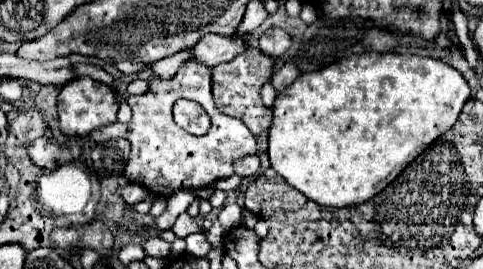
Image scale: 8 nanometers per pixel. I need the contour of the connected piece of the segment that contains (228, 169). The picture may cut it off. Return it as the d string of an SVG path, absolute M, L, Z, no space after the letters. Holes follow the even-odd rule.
M184 62L172 80L150 80L150 90L142 96L128 96L132 108L132 120L128 124L112 124L98 128L90 134L94 142L106 142L112 138L126 138L132 144L132 154L126 166L126 180L140 182L158 198L172 194L172 190L196 190L210 186L212 182L232 174L232 162L250 154L256 154L256 138L252 132L236 118L222 114L212 100L210 90L210 70L206 66L196 66L196 62ZM180 98L196 100L206 108L212 130L206 136L192 136L182 130L172 118L172 106Z

